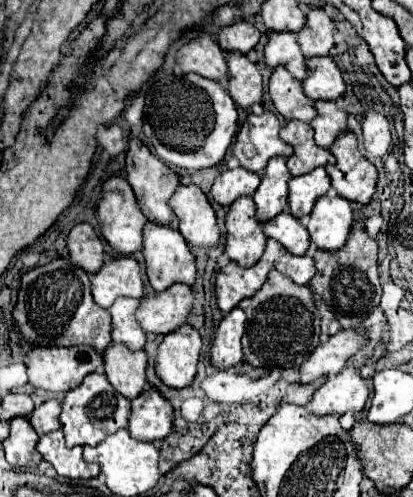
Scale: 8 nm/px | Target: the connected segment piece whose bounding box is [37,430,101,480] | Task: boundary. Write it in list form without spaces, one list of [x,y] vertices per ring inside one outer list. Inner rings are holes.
[[[49,432],[43,434],[39,438],[37,450],[41,452],[41,456],[53,464],[53,468],[57,470],[59,476],[65,478],[97,478],[101,468],[95,462],[85,462],[83,460],[83,448],[75,446],[75,448],[67,448],[65,440],[63,440],[63,432]]]

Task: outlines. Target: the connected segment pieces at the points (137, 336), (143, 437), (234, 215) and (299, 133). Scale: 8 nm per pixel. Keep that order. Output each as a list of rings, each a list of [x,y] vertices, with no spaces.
[[[117,298],[109,308],[113,316],[113,342],[121,342],[131,350],[141,350],[147,342],[147,336],[135,318],[139,306],[139,298]]]
[[[155,388],[141,392],[131,402],[131,408],[133,412],[129,416],[129,432],[135,436],[135,440],[157,442],[171,434],[173,406]]]
[[[241,196],[227,214],[227,246],[225,254],[241,266],[253,266],[265,250],[265,234],[255,218],[255,202],[249,196]]]
[[[291,120],[289,124],[283,126],[281,138],[295,148],[293,156],[287,158],[287,168],[289,168],[291,176],[307,174],[317,166],[335,164],[335,156],[329,150],[315,144],[311,126],[307,122]]]

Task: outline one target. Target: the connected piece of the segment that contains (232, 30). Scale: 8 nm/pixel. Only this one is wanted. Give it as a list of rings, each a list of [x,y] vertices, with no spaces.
[[[237,22],[237,24],[231,24],[231,26],[225,26],[217,40],[219,40],[219,46],[225,50],[225,52],[241,52],[241,54],[247,54],[249,50],[253,50],[259,42],[259,30],[247,22]]]

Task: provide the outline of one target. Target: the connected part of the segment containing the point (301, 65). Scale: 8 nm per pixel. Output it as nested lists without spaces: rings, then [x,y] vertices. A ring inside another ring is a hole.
[[[275,32],[265,46],[265,62],[271,68],[285,66],[297,80],[307,78],[307,58],[301,52],[297,34],[293,32]]]

